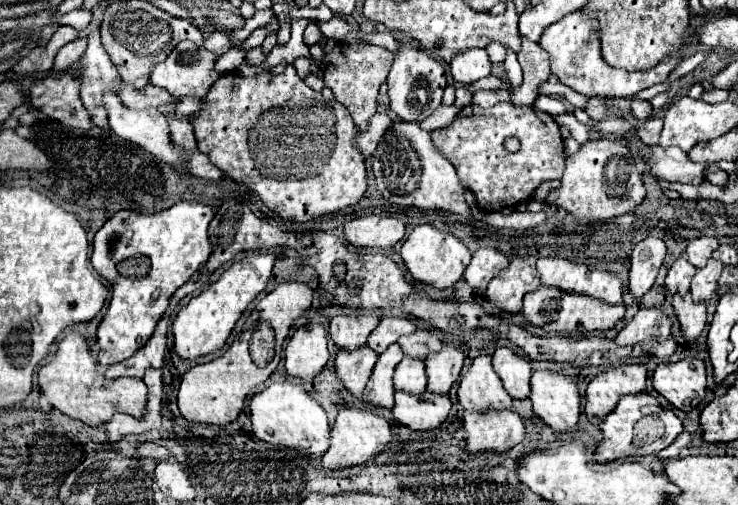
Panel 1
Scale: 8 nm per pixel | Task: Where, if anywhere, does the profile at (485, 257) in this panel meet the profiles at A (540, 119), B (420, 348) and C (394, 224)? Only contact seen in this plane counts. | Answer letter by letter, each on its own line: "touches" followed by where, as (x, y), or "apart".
A: apart
B: apart
C: apart

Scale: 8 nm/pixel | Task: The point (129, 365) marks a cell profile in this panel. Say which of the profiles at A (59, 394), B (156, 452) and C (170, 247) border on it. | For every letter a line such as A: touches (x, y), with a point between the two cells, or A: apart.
A: touches (119, 377)
B: apart
C: touches (123, 360)

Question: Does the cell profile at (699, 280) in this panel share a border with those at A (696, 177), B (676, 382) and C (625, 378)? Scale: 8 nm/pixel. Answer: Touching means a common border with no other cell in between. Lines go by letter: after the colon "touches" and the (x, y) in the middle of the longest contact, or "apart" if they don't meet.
A: apart
B: apart
C: apart

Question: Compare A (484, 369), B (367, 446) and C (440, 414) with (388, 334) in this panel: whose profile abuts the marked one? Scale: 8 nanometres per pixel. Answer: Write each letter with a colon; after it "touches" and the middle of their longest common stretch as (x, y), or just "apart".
A: apart
B: apart
C: apart

